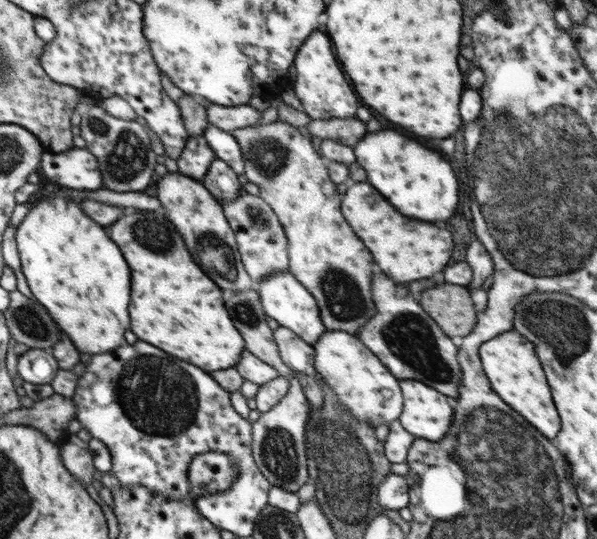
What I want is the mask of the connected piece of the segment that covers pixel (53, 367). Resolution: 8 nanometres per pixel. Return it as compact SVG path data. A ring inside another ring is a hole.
M29 348L18 357L16 369L21 379L35 384L38 388L45 383L51 383L57 371L57 361L47 350Z

